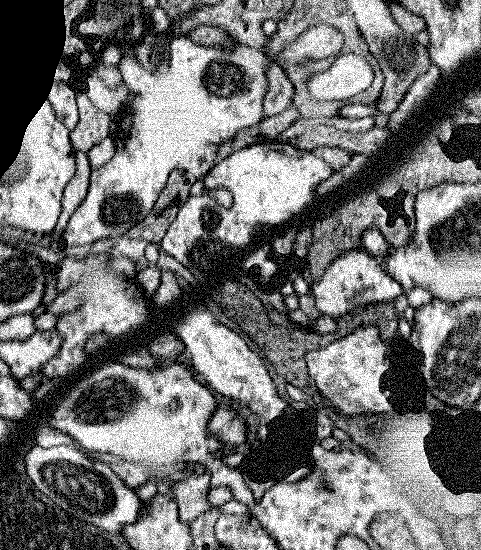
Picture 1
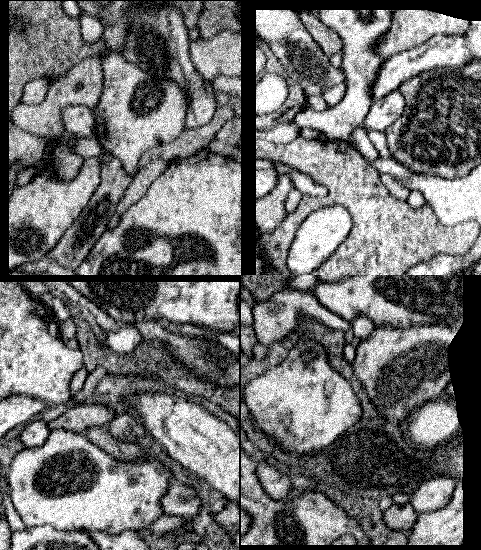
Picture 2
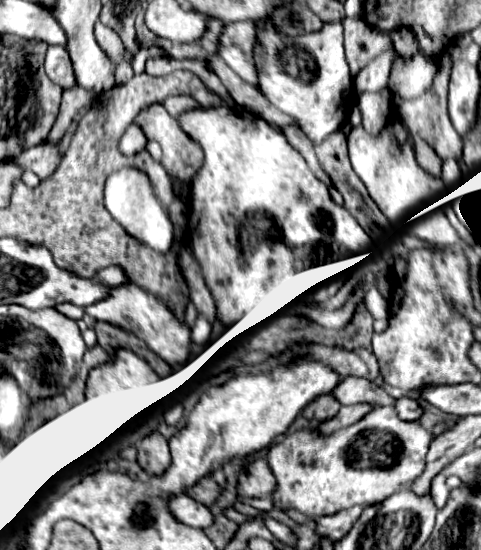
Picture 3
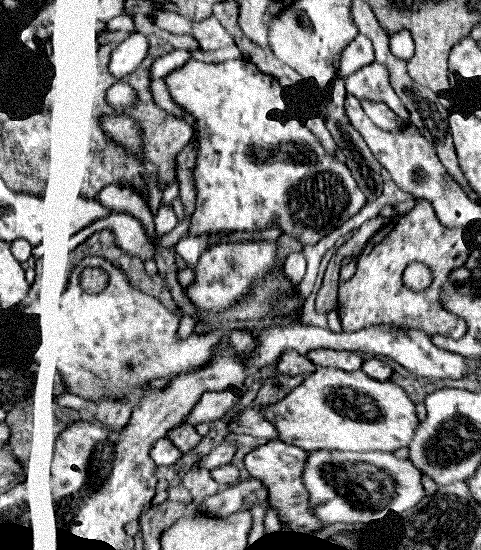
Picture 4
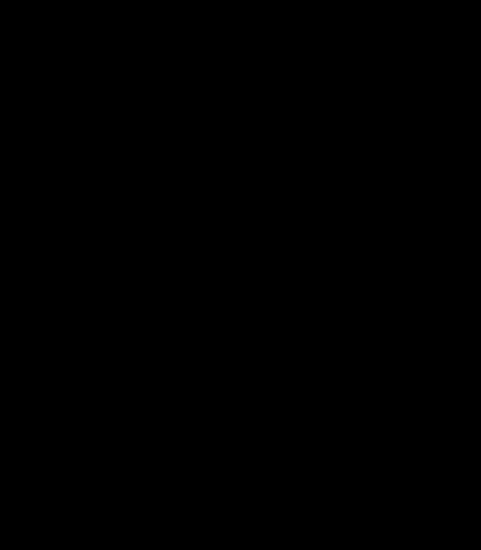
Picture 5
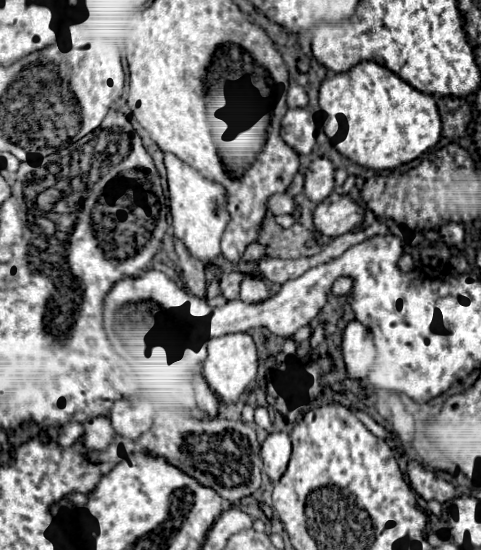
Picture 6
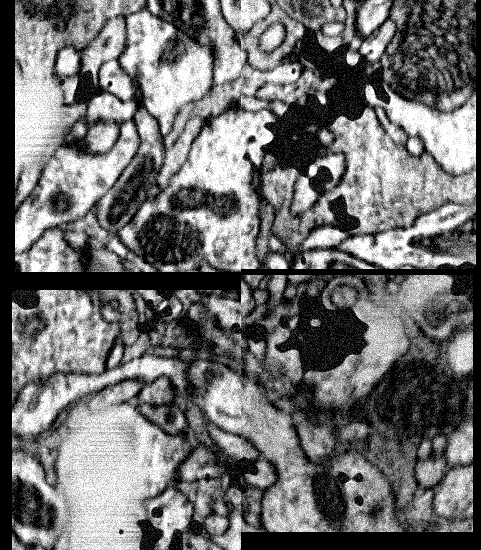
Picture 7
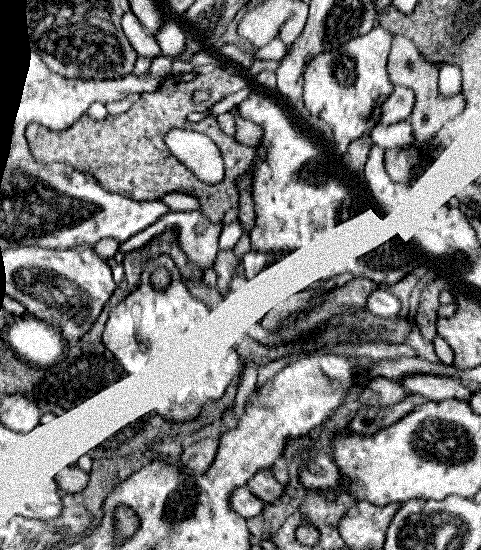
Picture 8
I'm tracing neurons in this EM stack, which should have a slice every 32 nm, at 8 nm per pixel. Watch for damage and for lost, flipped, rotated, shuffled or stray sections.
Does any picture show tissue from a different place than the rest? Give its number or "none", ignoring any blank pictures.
6

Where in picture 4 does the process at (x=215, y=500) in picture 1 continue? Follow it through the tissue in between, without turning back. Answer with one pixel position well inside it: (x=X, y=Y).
(x=226, y=474)

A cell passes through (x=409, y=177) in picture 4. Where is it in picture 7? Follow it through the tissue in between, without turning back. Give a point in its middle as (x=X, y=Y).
(x=72, y=181)

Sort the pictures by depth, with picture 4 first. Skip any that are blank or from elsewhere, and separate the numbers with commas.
4, 7, 8, 2, 3, 1

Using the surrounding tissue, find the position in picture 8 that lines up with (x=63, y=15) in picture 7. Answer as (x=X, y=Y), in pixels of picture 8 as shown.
(x=459, y=35)

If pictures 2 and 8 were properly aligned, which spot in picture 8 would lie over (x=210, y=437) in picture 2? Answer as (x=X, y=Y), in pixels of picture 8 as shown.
(x=279, y=396)

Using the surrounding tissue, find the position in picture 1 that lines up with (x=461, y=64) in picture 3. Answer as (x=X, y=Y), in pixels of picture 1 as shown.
(x=61, y=81)

